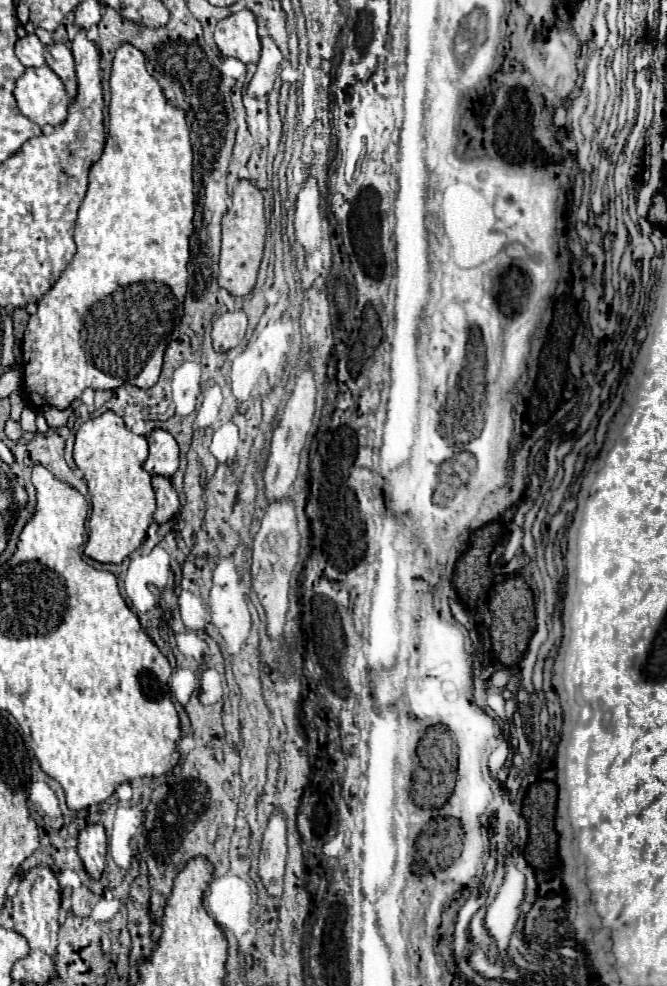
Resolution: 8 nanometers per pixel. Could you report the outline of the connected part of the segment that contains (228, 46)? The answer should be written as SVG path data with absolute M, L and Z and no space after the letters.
M240 10L222 18L214 30L214 42L224 58L234 56L244 64L256 64L260 56L256 16L250 10Z

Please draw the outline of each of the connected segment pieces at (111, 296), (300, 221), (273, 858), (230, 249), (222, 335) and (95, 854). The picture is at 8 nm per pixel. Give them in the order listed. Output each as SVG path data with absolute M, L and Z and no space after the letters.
M120 44L116 50L112 76L110 76L110 124L108 124L108 138L104 146L102 158L92 166L90 172L90 184L88 192L80 204L78 220L76 220L76 232L74 240L78 244L78 250L72 258L72 262L66 266L62 276L54 282L54 286L38 300L38 312L30 318L28 328L24 332L22 340L22 380L24 380L24 394L30 400L30 406L42 408L48 400L50 406L64 410L68 408L76 398L82 396L86 388L94 390L114 390L122 384L134 384L138 388L152 388L158 382L160 368L162 368L162 356L170 342L170 334L180 318L186 284L188 284L188 238L194 234L194 186L192 186L192 144L190 144L190 128L186 122L184 110L172 106L168 98L164 96L158 80L148 74L146 70L146 56L132 44Z
M314 176L302 180L302 188L296 200L296 240L306 254L318 248L320 244L320 192Z
M280 810L270 814L262 848L260 848L260 866L258 874L266 886L266 890L272 896L282 894L282 880L284 880L284 868L286 868L286 818Z
M240 180L240 184L234 188L232 208L222 218L222 254L220 254L218 282L232 296L246 296L254 288L258 266L262 262L264 240L266 240L266 220L264 220L262 194L250 180Z
M244 310L220 314L214 322L214 328L212 328L214 350L226 352L226 350L238 346L246 334L246 326L248 326L248 318L246 318Z
M92 824L78 834L78 854L90 878L100 880L106 866L106 834L102 824Z

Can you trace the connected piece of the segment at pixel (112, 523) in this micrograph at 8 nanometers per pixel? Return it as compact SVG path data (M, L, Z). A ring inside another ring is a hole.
M112 410L92 418L80 426L74 442L74 462L84 472L90 488L94 510L88 520L88 542L84 554L98 562L120 564L146 538L156 510L150 474L142 468L148 458L148 442L144 436L126 428L124 420Z

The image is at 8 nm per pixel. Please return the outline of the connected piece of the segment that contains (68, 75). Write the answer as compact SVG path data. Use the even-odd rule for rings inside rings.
M64 44L46 46L46 64L60 76L60 80L66 86L66 92L68 92L70 100L74 100L78 84L76 84L74 58L72 58L72 52L68 50L68 46L64 46Z

